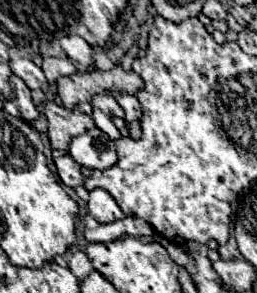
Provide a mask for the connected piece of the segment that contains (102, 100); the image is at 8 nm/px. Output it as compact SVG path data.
M97 94L97 96L93 96L91 104L93 104L93 108L99 108L107 116L119 116L119 118L125 116L125 112L121 112L121 106L117 104L115 96L111 96L111 94Z

